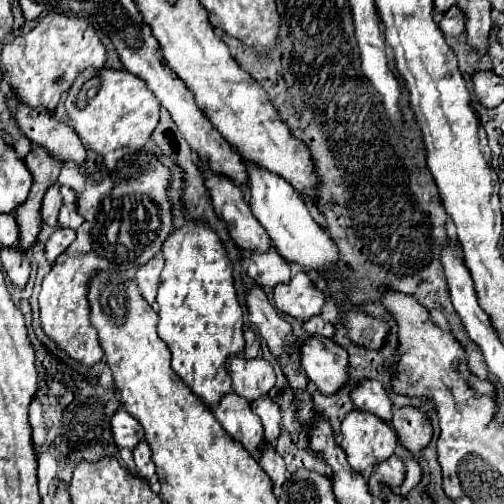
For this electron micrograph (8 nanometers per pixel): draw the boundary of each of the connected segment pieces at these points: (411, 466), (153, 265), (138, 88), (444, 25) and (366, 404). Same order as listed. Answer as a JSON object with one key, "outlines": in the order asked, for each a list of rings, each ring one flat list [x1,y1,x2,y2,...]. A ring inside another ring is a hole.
{"outlines":[[[408,454,404,458,404,464,406,464,406,478,404,478,404,484,400,486,400,496,408,498,410,490,416,488,420,484,420,480,422,480,422,466,418,464,414,454]],[[152,258,148,264,140,266,136,272,136,284,144,296,146,302,154,302,156,300,156,288,160,282,160,272,162,272,164,260,162,258]],[[86,68,68,90,66,112,70,120,74,120,74,130,84,146,98,152,104,160,104,166,114,170,116,162,128,152,138,152,144,148,158,124,160,102,148,90,146,82,128,70]],[[456,4,452,6,452,10,444,12,440,28,442,28,442,32,446,32,446,36,462,34,462,30,464,30,464,14]],[[366,380,358,384,358,388,352,390,352,402,358,410,370,412,392,426,392,400,380,382]]]}

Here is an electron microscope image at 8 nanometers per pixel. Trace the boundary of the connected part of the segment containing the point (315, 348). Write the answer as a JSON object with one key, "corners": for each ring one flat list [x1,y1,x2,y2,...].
{"corners":[[310,336,306,340,300,340,300,348,304,350,304,358,302,358,304,372,310,378,310,382,314,382,316,388,324,396,332,396,344,388,344,384,350,380,350,374,348,374,348,352,342,346,334,344,330,338,312,338]]}

